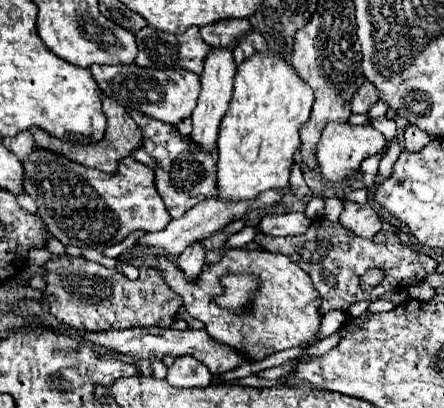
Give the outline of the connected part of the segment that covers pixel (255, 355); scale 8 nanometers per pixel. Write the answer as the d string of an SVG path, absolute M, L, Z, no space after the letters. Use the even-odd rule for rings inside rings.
M233 247L225 251L221 261L203 265L203 271L197 279L187 279L181 267L177 265L177 259L173 257L155 255L153 259L161 269L161 277L165 279L165 283L183 297L187 313L203 321L205 331L213 339L245 353L249 359L257 361L271 353L291 349L295 345L305 345L309 339L313 339L313 335L319 329L321 299L317 297L317 291L313 289L309 275L281 253L271 253L265 249L251 251L247 247ZM231 273L247 273L259 277L255 299L251 305L243 307L243 313L235 313L235 311L229 313L229 309L223 309L215 301L219 295L223 295L221 277Z

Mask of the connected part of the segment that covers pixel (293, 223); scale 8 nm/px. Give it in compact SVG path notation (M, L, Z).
M287 213L287 215L279 215L279 217L263 217L263 221L259 221L259 229L265 235L273 235L273 237L287 237L287 235L297 235L297 233L305 233L305 229L309 229L311 221L305 217L305 213Z

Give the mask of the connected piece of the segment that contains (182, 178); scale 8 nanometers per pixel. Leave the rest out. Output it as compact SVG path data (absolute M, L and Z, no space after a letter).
M129 109L129 115L143 131L141 147L155 159L155 187L171 213L171 217L181 217L187 209L199 201L219 195L217 187L217 149L211 153L203 151L191 137L181 135L171 123L143 115L137 109Z

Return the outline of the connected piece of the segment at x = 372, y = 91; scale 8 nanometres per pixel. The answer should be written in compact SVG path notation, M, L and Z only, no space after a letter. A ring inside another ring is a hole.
M365 79L359 91L351 99L351 111L353 113L367 113L369 107L377 101L377 89Z

